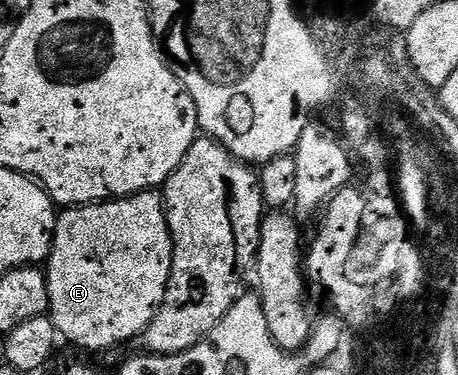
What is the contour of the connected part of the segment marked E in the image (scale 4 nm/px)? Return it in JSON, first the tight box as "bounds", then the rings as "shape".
{"bounds":[47,191,173,352],"shape":[[[156,191],[66,208],[57,217],[47,261],[48,315],[64,339],[66,336],[75,347],[86,348],[89,352],[125,344],[136,336],[138,339],[161,308],[172,265],[173,239],[165,217],[165,202]]]}

